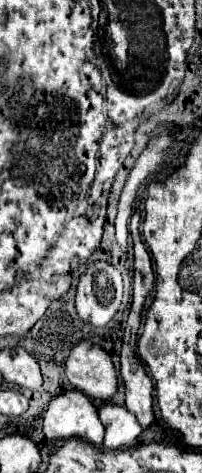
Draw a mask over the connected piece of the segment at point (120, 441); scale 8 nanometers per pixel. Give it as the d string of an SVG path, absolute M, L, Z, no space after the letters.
M104 404L98 414L106 428L106 438L104 438L106 450L120 450L132 446L142 432L142 426L138 424L136 416L128 412L124 406Z

